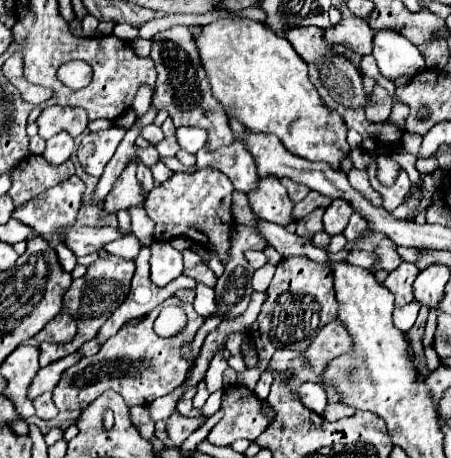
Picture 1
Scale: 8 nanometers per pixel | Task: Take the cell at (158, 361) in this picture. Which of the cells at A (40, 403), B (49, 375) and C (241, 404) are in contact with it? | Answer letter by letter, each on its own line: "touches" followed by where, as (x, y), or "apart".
A: touches (53, 401)
B: touches (64, 371)
C: apart

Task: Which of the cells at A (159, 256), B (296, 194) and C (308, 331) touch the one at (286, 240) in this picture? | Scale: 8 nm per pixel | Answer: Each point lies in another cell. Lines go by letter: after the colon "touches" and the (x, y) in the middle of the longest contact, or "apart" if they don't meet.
A: apart
B: apart
C: touches (307, 257)

